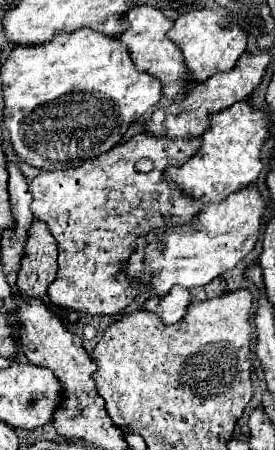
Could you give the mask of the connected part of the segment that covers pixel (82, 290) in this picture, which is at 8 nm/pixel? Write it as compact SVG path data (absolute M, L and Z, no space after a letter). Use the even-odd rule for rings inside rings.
M138 133L130 139L130 143L120 143L112 151L98 155L96 159L84 161L76 169L66 171L42 171L32 183L32 213L42 219L50 233L58 243L58 277L54 281L54 289L48 289L50 303L62 309L74 309L88 315L120 315L126 307L134 303L134 299L146 287L132 287L132 281L124 275L124 263L128 255L132 255L132 247L136 247L136 239L144 235L144 231L152 231L156 227L180 227L184 223L192 223L196 213L200 211L196 201L168 183L164 179L164 171L170 165L186 163L200 149L200 139L168 139L154 137L152 133ZM140 159L150 159L154 169L142 173L136 169Z

